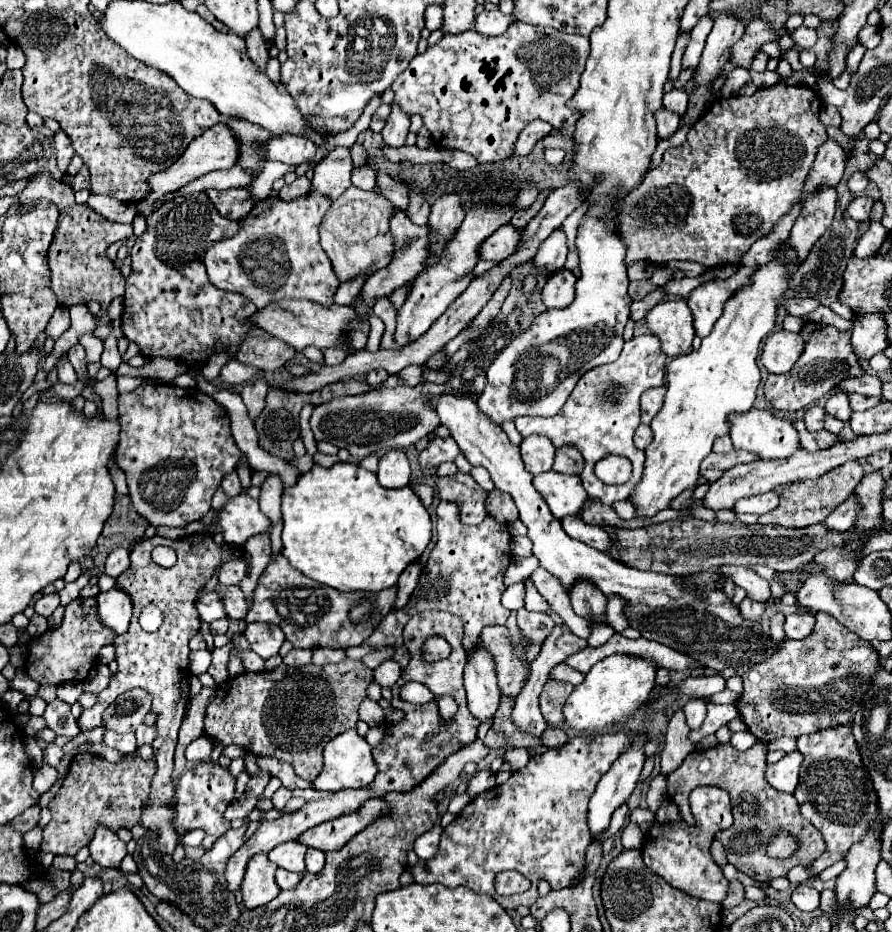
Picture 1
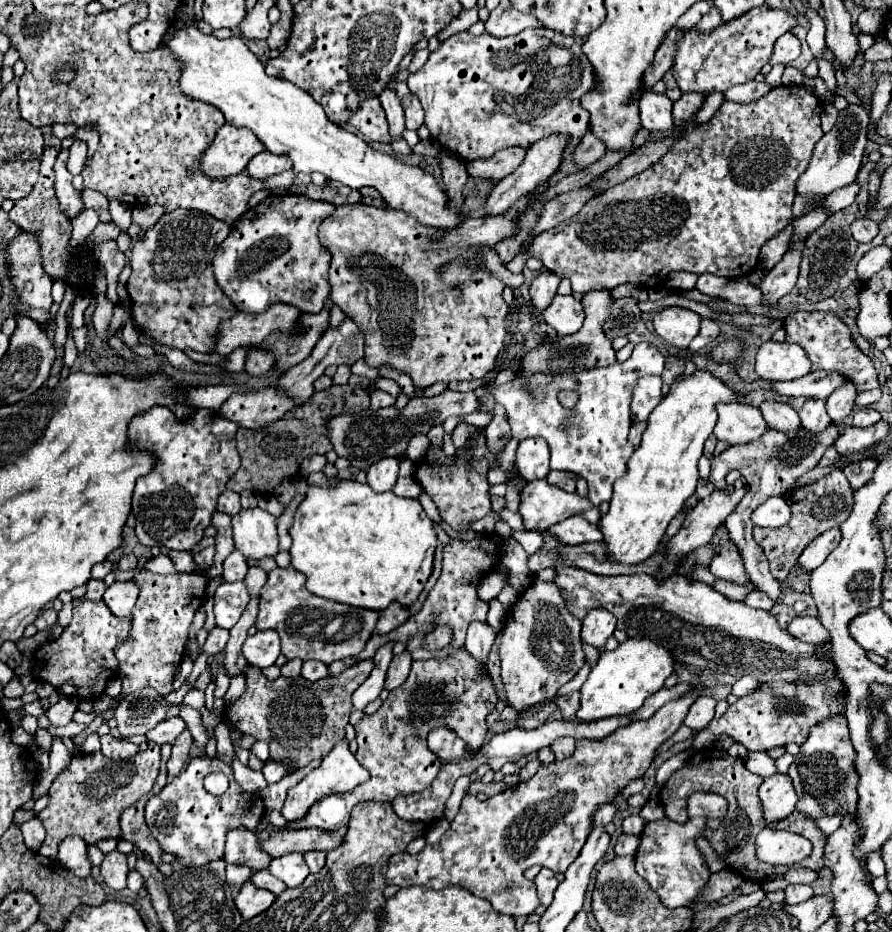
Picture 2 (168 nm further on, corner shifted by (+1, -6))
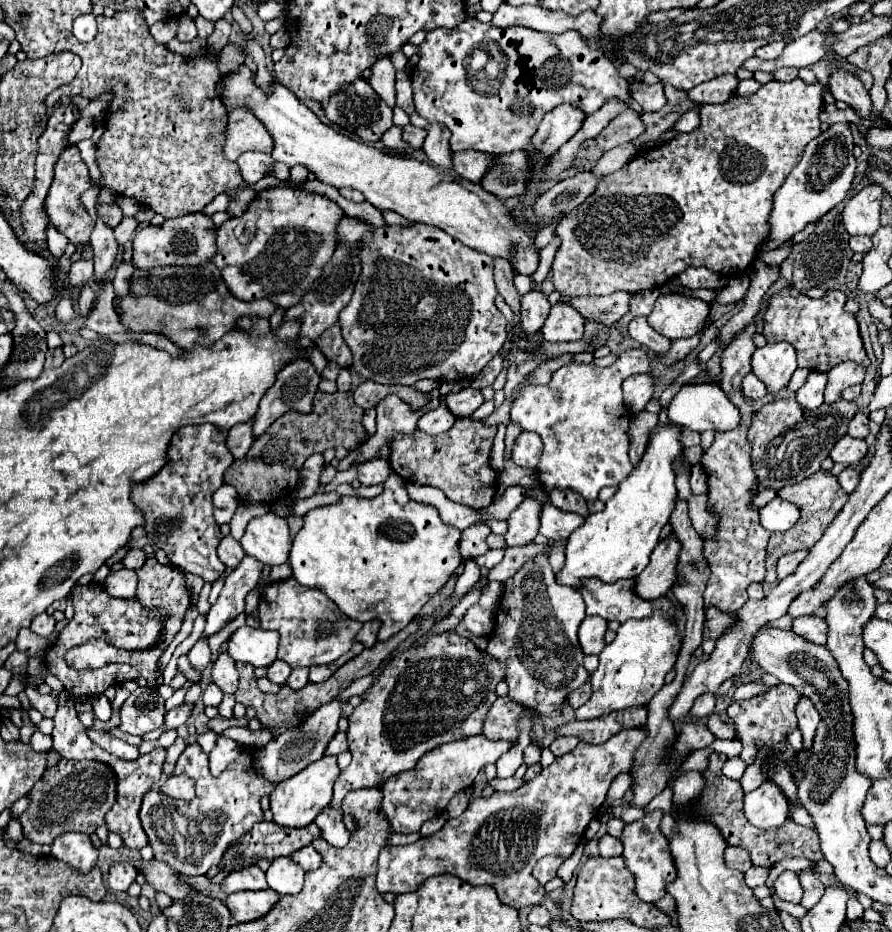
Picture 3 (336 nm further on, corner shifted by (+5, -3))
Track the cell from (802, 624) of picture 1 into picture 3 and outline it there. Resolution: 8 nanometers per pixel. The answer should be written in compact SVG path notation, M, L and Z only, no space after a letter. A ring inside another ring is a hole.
M798 616L792 622L792 630L800 634L802 638L816 642L816 644L826 644L826 622L818 616Z

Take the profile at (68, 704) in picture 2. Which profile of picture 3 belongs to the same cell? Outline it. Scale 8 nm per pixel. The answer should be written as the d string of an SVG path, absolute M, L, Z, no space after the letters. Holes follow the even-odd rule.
M26 686L24 692L26 692L30 704L32 704L36 710L40 710L46 718L54 718L56 706L58 706L54 694L46 694L46 696L44 696L44 694L40 694L36 688L32 688L32 686Z

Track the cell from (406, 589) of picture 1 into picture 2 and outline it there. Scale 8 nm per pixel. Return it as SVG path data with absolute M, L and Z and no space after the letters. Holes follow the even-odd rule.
M392 603L388 609L380 613L380 619L376 623L376 633L390 633L398 625L402 625L410 617L410 611L406 607L400 607L398 603Z

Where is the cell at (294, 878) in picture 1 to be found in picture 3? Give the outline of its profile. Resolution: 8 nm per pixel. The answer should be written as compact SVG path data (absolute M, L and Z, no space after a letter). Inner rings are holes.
M248 866L242 870L232 870L224 880L222 880L222 890L226 894L240 892L240 890L266 890L268 882L264 872L258 866Z

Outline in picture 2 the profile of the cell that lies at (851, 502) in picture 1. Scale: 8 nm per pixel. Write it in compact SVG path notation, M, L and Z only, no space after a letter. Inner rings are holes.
M832 529L826 531L824 535L816 537L800 555L798 559L798 567L806 569L806 571L814 571L816 567L820 567L824 563L824 559L830 555L830 551L838 545L840 541L840 529Z

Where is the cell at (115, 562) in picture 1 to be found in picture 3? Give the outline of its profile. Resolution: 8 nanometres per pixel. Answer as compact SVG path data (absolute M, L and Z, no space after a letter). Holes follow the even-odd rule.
M128 550L128 554L124 556L122 564L124 568L132 568L132 570L138 570L146 560L146 554L142 550Z

